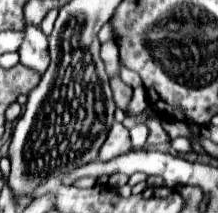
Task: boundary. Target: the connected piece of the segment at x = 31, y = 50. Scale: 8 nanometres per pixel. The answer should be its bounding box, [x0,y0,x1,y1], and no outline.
[18,25,50,71]

